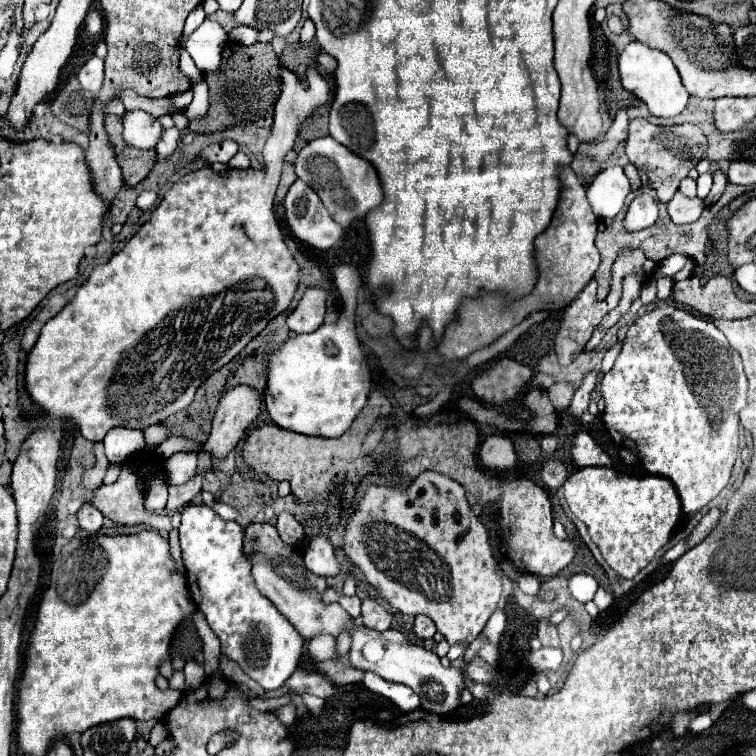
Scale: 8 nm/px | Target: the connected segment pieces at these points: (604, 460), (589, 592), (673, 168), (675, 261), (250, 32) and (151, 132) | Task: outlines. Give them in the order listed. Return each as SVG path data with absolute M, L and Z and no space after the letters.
M577 432L573 436L573 464L577 468L585 468L585 466L607 466L607 468L615 468L617 462L611 460L601 446L595 444L595 440L587 434L587 432Z
M575 574L569 578L567 590L575 600L589 602L589 600L593 600L593 594L597 590L597 580L589 574Z
M643 118L629 122L629 136L625 140L625 154L631 164L637 166L643 186L649 186L657 192L661 202L669 202L679 188L679 182L689 174L695 162L705 152L707 140L701 130L693 124L681 126L655 126Z
M673 254L673 256L669 256L667 260L663 260L659 266L657 266L657 270L655 270L655 276L657 274L663 274L663 276L675 276L685 264L687 264L687 256L683 256L683 254Z
M238 26L228 34L229 40L245 46L253 45L257 42L259 32L247 26Z
M127 112L123 122L125 142L135 148L155 148L161 138L161 122L147 112Z

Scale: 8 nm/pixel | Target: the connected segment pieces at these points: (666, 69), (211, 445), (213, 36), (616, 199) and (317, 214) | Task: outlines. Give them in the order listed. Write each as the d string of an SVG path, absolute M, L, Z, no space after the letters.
M635 40L618 57L618 70L625 90L635 94L639 100L643 100L649 106L649 112L653 116L673 118L687 108L689 94L681 82L677 68L673 66L671 58L665 52L661 52L657 48L649 48Z
M243 384L231 388L217 406L213 430L209 440L205 442L205 450L209 450L217 458L225 458L237 446L245 430L257 420L261 412L261 402L261 390Z
M205 18L205 22L187 38L185 48L189 56L193 58L195 66L203 74L221 72L223 40L227 40L225 28L219 22L209 20L209 18Z
M609 166L607 170L599 172L587 188L587 200L591 204L593 214L597 218L613 218L611 214L623 208L629 190L631 184L625 176L623 166Z
M295 180L285 196L285 218L301 242L315 248L331 248L343 236L343 228L329 216L323 202L303 180Z

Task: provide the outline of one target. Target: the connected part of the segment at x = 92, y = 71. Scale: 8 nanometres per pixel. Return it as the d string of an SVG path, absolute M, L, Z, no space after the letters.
M93 56L77 74L81 86L87 90L87 92L93 92L93 94L99 94L101 90L101 84L103 84L103 60Z

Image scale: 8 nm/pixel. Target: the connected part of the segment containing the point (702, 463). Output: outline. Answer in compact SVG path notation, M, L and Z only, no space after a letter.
M661 304L657 308L653 308L651 312L645 312L643 316L639 316L629 328L627 328L627 336L623 340L623 348L611 368L611 372L607 372L601 382L599 382L599 392L601 392L601 398L605 402L605 410L603 410L603 422L613 438L613 442L617 446L623 446L627 450L631 450L635 454L635 458L641 462L641 466L653 474L653 476L665 476L669 478L675 488L677 488L677 494L681 498L681 506L683 506L683 512L685 514L695 514L699 512L703 506L707 506L727 484L729 484L729 478L731 478L731 470L733 470L733 464L737 460L737 454L739 454L739 412L745 408L747 404L747 376L743 372L743 364L741 364L741 356L739 352L735 352L729 342L725 340L725 336L715 328L715 324L711 320L703 320L699 316L695 316L693 312L687 312L687 310L681 310L673 304Z

